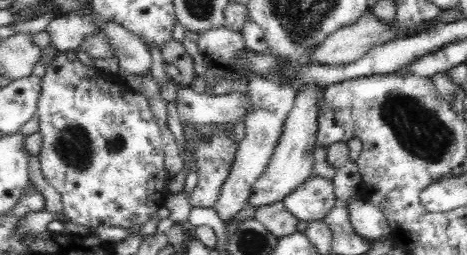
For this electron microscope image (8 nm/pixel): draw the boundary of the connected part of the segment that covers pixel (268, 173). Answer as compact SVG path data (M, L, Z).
M309 87L295 98L293 107L284 123L281 138L275 147L271 161L261 177L253 184L253 191L249 195L249 206L257 208L269 205L274 201L284 201L296 187L305 183L313 173L315 165L314 150L316 149L316 135L318 131L319 99L324 95L323 87Z

